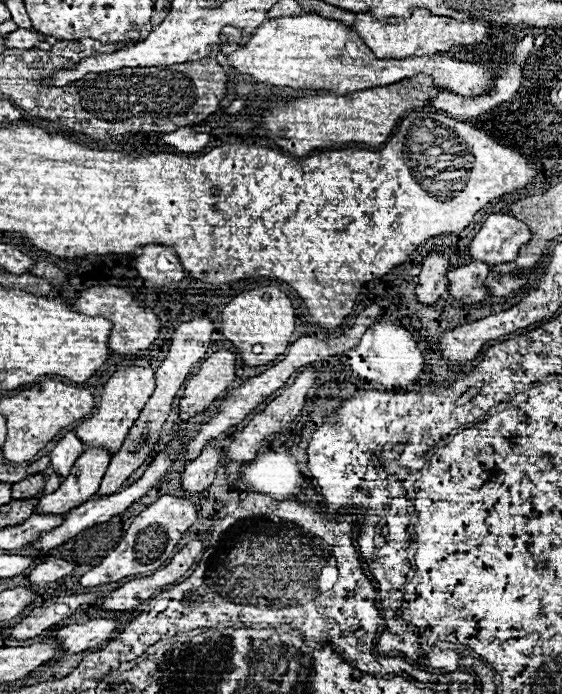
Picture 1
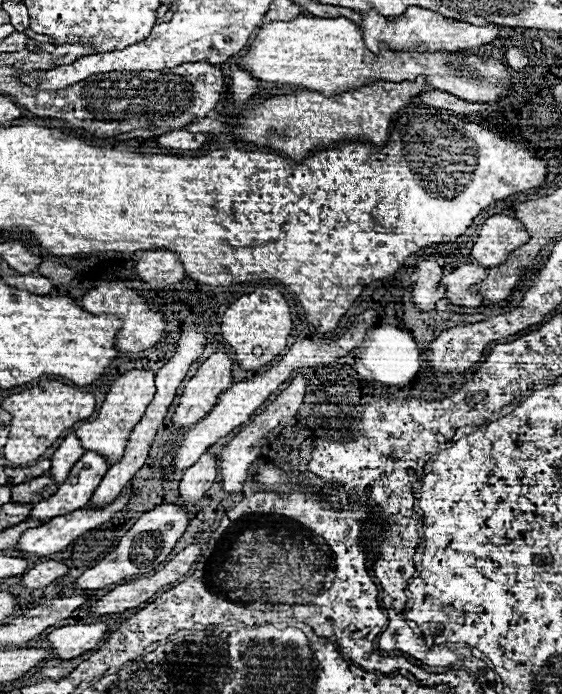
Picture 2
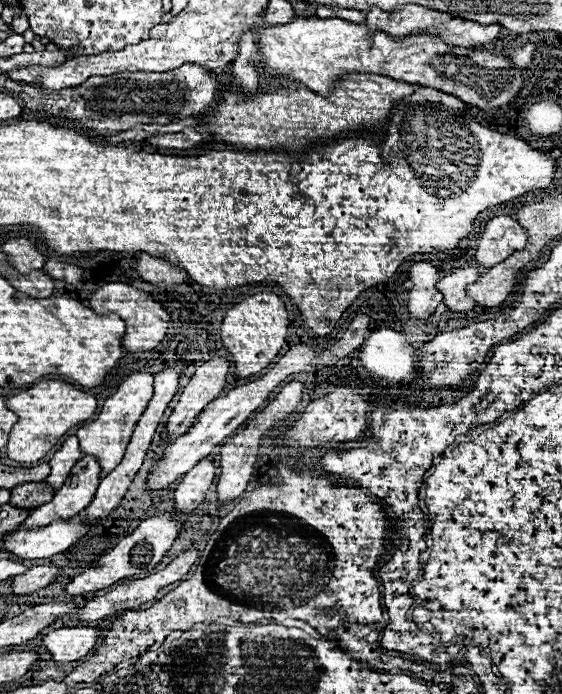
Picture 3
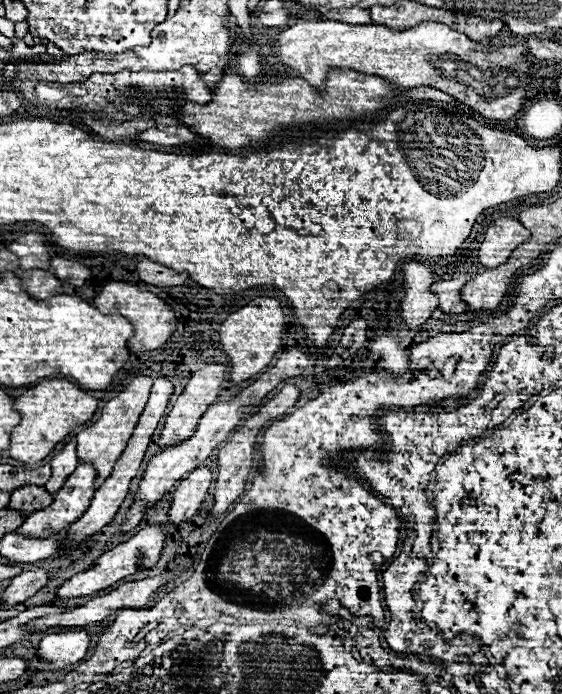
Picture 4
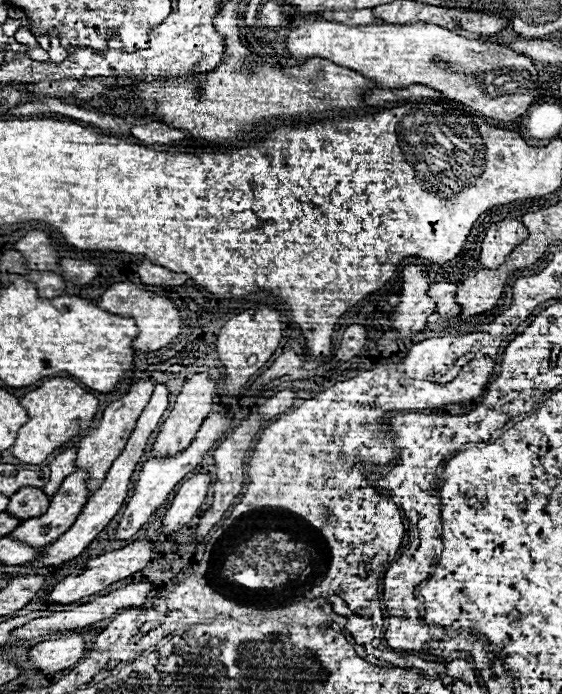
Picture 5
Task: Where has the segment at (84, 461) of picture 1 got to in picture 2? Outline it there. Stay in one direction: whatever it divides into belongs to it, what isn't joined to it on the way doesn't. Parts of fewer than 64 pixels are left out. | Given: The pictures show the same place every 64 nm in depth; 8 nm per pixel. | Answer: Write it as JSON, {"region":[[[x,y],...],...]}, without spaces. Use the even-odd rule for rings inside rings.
{"region":[[[84,452],[84,456],[74,464],[70,476],[58,488],[58,492],[34,504],[30,516],[50,520],[54,516],[64,516],[74,508],[84,508],[86,504],[90,504],[90,498],[96,492],[102,476],[106,474],[106,468],[108,462],[104,456],[96,452]]]}

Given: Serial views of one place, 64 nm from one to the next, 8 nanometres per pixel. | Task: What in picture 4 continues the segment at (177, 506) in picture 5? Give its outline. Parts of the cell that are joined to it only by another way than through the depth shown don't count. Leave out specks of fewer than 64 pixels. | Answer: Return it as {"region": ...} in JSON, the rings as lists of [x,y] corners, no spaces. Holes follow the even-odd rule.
{"region":[[[198,466],[190,472],[186,480],[180,482],[180,486],[174,490],[172,508],[170,508],[170,520],[172,524],[188,522],[200,508],[200,504],[206,498],[206,492],[212,482],[212,470],[208,466]]]}

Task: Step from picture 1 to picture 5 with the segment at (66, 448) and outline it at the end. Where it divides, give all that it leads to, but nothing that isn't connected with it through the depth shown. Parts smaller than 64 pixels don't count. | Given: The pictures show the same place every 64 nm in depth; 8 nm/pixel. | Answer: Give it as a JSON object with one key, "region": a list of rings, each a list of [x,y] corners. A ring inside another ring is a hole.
{"region":[[[68,448],[66,452],[58,454],[58,456],[50,462],[50,470],[52,470],[52,474],[50,474],[50,482],[42,488],[48,496],[52,496],[52,494],[60,488],[62,480],[64,480],[70,472],[76,470],[74,460],[76,460],[76,450],[74,450],[74,448]]]}

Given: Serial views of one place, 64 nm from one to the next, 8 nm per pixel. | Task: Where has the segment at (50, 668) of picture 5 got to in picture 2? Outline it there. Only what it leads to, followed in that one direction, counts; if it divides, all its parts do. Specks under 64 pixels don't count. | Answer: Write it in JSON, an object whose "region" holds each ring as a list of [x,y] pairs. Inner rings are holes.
{"region":[[[96,622],[96,624],[70,624],[56,628],[46,636],[50,642],[50,648],[60,660],[72,660],[86,650],[96,648],[96,644],[106,636],[108,624]]]}

